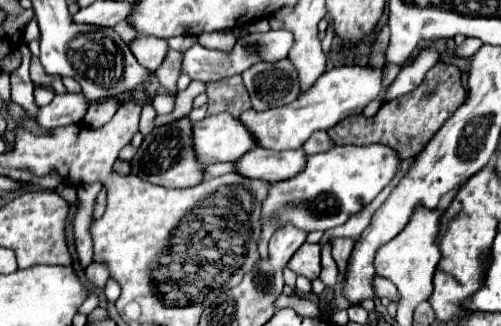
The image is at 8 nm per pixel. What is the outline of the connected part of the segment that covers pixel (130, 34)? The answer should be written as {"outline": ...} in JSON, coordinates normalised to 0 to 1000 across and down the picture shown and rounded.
{"outline":[[[238,67],[234,80],[230,80],[230,92],[234,92],[234,104],[250,123],[250,129],[261,129],[261,123],[269,123],[277,104],[273,104],[273,92],[261,80],[261,67]]]}

